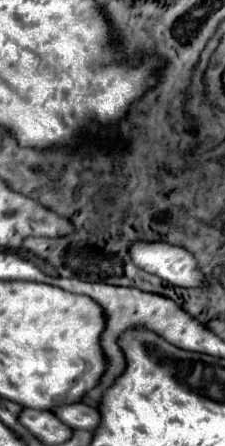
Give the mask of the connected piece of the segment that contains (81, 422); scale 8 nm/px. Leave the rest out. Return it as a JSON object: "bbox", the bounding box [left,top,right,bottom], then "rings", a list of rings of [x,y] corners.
{"bbox":[51,404,99,430],"rings":[[[67,404],[51,410],[63,424],[67,424],[71,430],[95,430],[99,424],[99,412],[87,404]]]}

